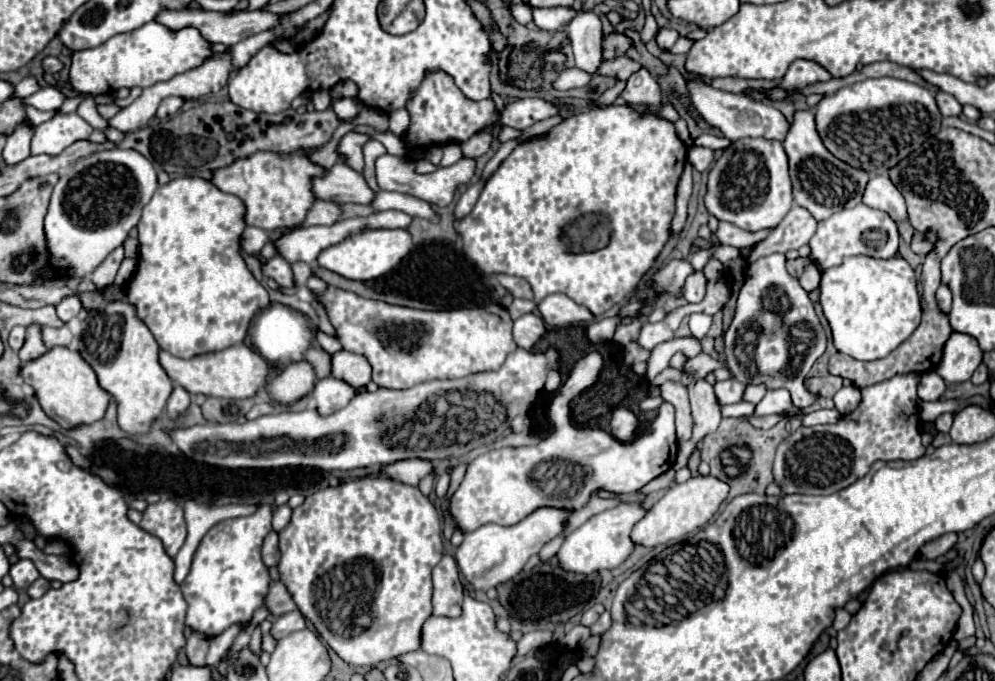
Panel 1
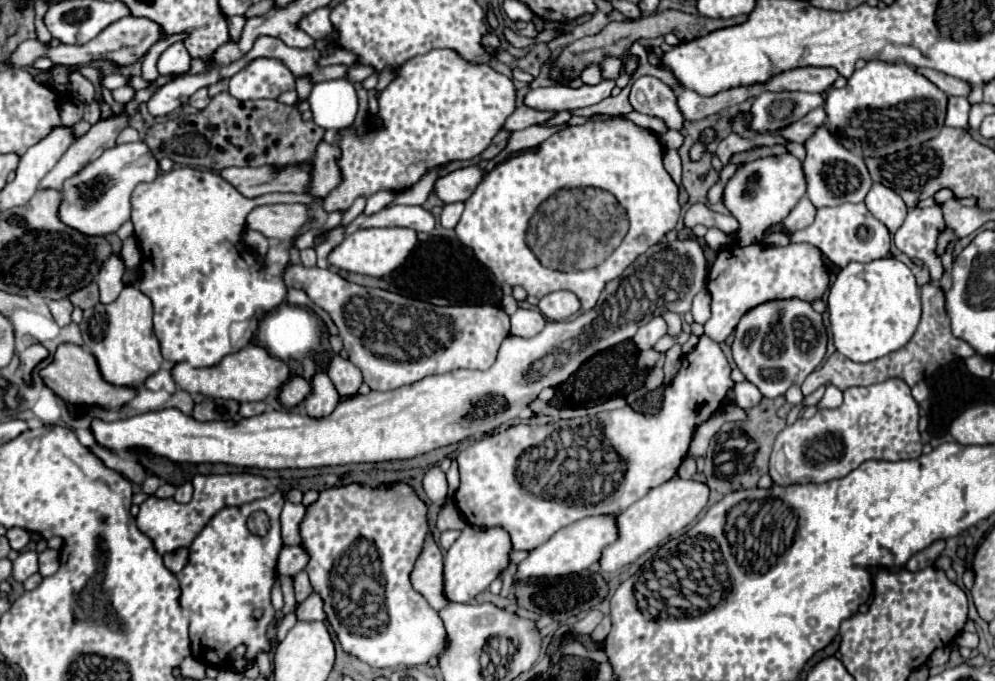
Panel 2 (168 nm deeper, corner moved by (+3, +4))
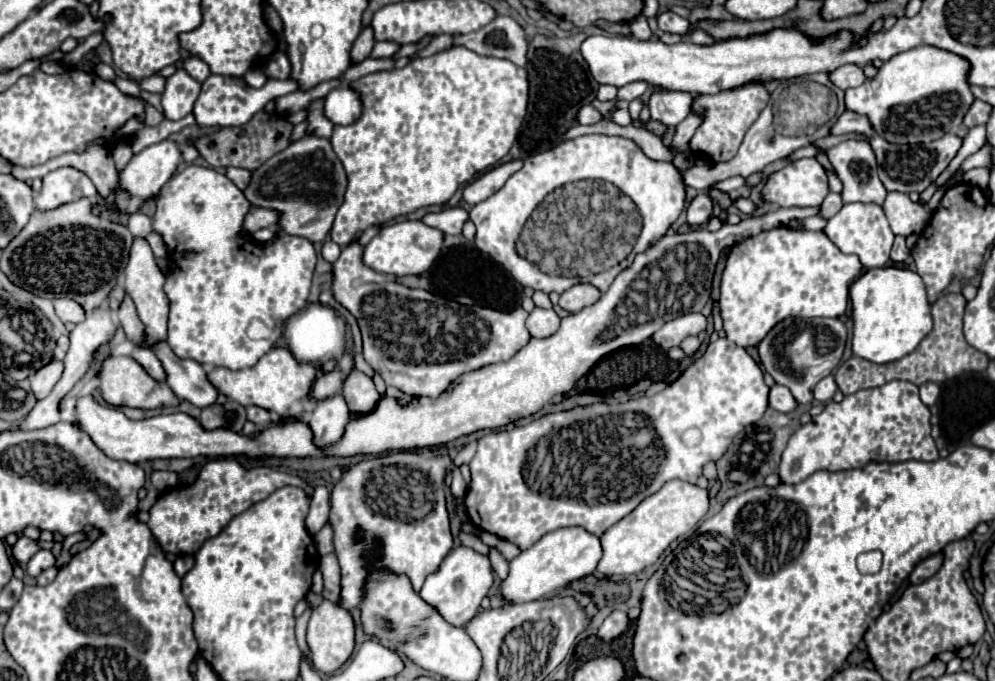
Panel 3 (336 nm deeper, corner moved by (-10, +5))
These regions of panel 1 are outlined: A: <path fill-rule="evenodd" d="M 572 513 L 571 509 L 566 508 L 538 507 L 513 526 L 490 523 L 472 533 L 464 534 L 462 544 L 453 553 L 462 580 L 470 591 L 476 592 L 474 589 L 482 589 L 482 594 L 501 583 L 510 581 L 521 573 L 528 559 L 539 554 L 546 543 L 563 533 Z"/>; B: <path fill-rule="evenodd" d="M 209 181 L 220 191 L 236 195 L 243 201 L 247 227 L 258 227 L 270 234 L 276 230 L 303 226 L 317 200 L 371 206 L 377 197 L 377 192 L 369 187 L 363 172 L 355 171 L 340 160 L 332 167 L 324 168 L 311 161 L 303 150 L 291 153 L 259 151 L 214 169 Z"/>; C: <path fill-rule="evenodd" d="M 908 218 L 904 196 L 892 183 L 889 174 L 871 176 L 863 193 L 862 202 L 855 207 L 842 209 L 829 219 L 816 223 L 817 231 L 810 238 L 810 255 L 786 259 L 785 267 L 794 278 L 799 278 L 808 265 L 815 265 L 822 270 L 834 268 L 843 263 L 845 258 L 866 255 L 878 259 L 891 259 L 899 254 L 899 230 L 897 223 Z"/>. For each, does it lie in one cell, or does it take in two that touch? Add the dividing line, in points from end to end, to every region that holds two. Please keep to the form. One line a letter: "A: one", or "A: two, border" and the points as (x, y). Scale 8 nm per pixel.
A: one
B: two, border (329, 168), (327, 174), (323, 177), (317, 177), (313, 181), (312, 188), (317, 199)
C: two, border (862, 202), (871, 208), (883, 210), (896, 224)

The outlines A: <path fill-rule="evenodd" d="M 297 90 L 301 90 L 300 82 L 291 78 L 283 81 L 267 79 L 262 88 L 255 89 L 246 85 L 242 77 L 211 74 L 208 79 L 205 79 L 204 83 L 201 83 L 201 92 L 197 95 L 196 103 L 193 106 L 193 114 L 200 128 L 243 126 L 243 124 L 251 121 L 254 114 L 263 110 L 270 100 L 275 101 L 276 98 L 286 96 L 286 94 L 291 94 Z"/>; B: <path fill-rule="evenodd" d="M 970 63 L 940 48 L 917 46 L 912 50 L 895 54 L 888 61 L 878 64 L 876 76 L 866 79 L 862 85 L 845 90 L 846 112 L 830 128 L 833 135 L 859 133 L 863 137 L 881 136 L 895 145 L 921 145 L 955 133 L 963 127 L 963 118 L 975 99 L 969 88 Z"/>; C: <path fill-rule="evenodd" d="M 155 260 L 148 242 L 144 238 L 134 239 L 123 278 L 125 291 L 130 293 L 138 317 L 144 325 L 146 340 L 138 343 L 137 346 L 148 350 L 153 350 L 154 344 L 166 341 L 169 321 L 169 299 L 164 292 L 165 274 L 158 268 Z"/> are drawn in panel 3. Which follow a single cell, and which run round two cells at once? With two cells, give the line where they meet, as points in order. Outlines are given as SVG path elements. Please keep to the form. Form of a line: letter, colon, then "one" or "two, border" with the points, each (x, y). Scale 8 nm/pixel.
A: one
B: two, border (846, 110), (850, 109), (862, 114), (870, 123), (875, 134)
C: one

